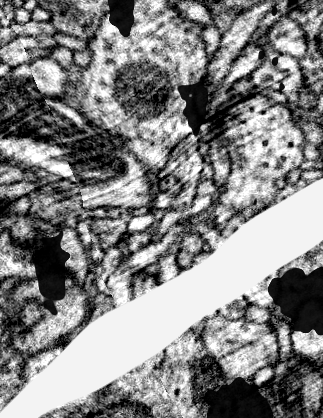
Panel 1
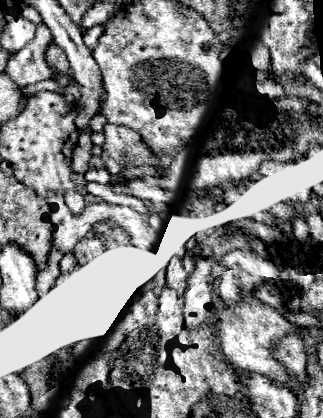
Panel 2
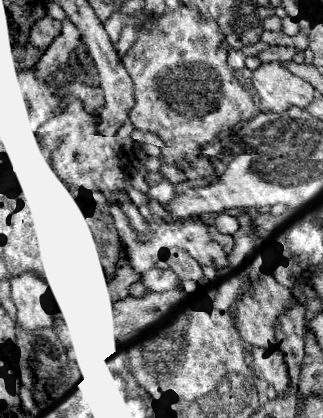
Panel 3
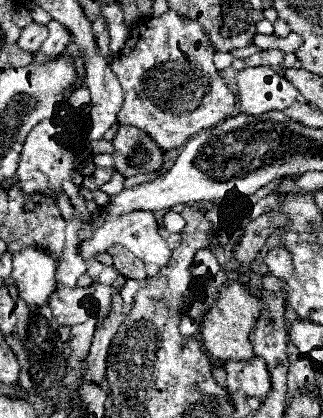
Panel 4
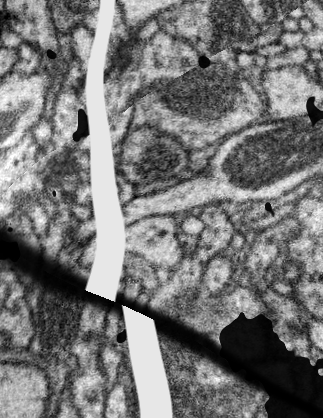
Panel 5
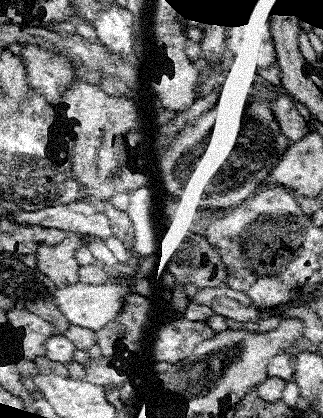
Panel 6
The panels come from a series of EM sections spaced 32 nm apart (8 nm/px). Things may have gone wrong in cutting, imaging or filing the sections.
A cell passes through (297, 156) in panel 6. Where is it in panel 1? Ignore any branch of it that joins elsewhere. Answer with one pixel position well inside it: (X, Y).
(45, 78)

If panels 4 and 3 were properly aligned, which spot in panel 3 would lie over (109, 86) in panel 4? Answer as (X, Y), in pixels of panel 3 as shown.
(122, 85)

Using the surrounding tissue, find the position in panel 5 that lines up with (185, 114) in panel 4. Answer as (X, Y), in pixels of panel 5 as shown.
(215, 116)

